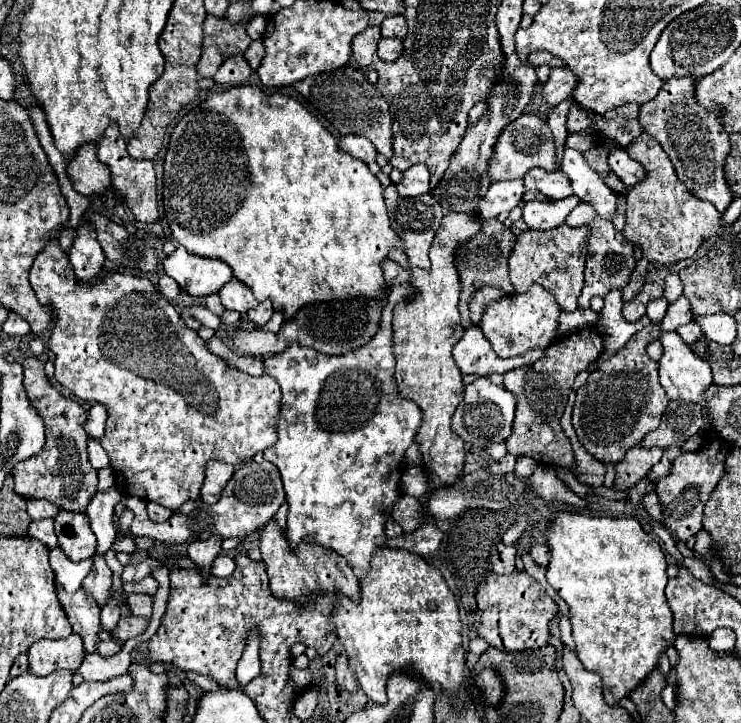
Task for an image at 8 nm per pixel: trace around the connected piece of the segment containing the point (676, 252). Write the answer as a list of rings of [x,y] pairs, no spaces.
[[[641,133],[631,145],[627,145],[627,155],[645,167],[645,179],[635,187],[629,187],[627,197],[627,221],[623,235],[627,241],[641,245],[643,255],[649,261],[671,265],[681,259],[693,257],[703,241],[719,233],[721,213],[713,203],[697,199],[685,189],[683,181],[675,175],[675,169],[663,151],[663,147],[647,133]]]

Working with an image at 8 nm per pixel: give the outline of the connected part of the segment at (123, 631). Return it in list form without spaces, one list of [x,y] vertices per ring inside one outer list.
[[[121,617],[119,619],[119,625],[117,629],[111,633],[111,637],[115,639],[121,639],[121,641],[127,641],[127,639],[133,639],[133,637],[139,637],[145,629],[149,627],[149,619],[145,617]]]

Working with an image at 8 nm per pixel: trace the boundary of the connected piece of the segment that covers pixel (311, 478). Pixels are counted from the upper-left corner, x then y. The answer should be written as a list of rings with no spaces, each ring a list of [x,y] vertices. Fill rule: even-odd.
[[[401,271],[397,275],[397,279],[393,281],[391,285],[391,291],[389,291],[389,297],[387,297],[387,305],[381,313],[381,329],[379,333],[373,337],[373,341],[369,341],[369,345],[357,349],[357,351],[351,351],[351,353],[345,353],[345,355],[323,355],[323,353],[317,353],[315,349],[309,349],[309,347],[301,347],[301,345],[291,345],[287,347],[285,351],[277,353],[277,355],[271,355],[271,357],[265,357],[265,373],[275,377],[279,387],[281,387],[281,415],[279,415],[279,427],[277,427],[277,433],[279,433],[279,439],[273,447],[269,447],[265,451],[265,459],[271,461],[273,465],[277,465],[277,469],[281,471],[281,477],[283,477],[283,485],[285,485],[285,495],[287,495],[287,505],[289,505],[289,513],[287,513],[287,541],[291,547],[295,547],[299,541],[305,541],[305,543],[317,543],[317,545],[323,545],[327,549],[333,549],[335,553],[339,553],[341,557],[345,557],[349,561],[349,565],[353,567],[355,573],[367,573],[369,571],[369,561],[371,561],[371,555],[373,555],[373,549],[385,545],[387,537],[385,537],[385,525],[389,521],[393,521],[393,505],[395,501],[399,499],[399,481],[401,481],[401,473],[403,473],[403,467],[405,467],[405,451],[407,447],[415,441],[415,435],[417,435],[417,429],[421,427],[421,411],[417,409],[417,405],[413,405],[413,401],[405,399],[405,397],[399,397],[397,389],[393,387],[391,391],[385,393],[383,389],[383,379],[381,375],[393,375],[393,369],[395,369],[395,357],[393,357],[393,347],[391,347],[391,317],[393,317],[393,307],[399,303],[399,301],[405,301],[405,297],[409,295],[411,289],[407,289],[407,271]]]

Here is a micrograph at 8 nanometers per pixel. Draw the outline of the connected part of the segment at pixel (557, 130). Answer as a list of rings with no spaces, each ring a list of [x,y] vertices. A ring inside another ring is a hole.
[[[572,97],[561,101],[555,109],[549,111],[549,127],[551,127],[551,133],[553,133],[553,139],[555,139],[555,145],[557,149],[565,149],[565,139],[567,139],[567,127],[565,127],[565,121],[567,121],[567,113],[569,113],[569,107],[573,103]]]

